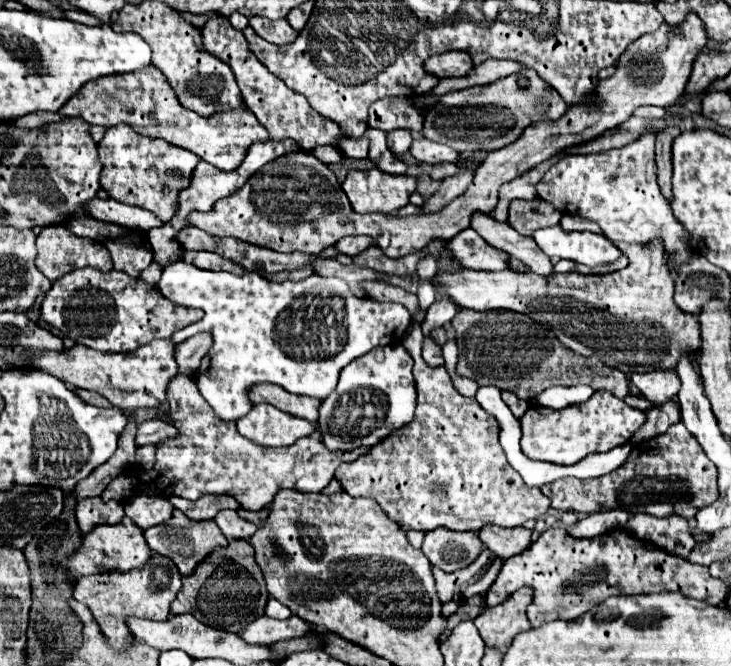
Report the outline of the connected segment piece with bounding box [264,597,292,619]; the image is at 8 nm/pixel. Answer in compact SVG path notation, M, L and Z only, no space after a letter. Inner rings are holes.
M268 599L268 605L266 605L266 609L264 609L264 613L268 615L268 617L272 617L272 619L286 619L286 617L290 617L292 615L292 611L288 611L284 605L280 605L276 599Z

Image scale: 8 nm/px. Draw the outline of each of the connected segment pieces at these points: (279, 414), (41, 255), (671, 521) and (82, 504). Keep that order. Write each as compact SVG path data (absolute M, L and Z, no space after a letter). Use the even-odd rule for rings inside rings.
M254 405L254 409L242 417L242 421L236 421L238 433L262 447L284 447L292 445L302 437L308 437L314 433L316 425L286 415L280 409L274 409L272 405Z
M50 225L50 229L42 229L38 239L36 239L36 245L38 245L38 257L36 257L36 267L50 279L50 281L56 281L60 279L62 275L78 269L78 267L94 267L102 273L108 273L112 271L112 259L110 259L110 253L108 249L98 243L98 241L90 241L90 239L84 239L84 237L78 237L74 235L66 225Z
M636 513L628 519L626 529L634 533L634 537L642 537L676 557L686 557L690 549L696 545L688 521L684 517L650 517L648 513Z
M86 497L86 499L80 499L76 505L76 521L78 521L82 533L86 533L86 529L90 529L90 525L118 523L122 515L124 515L122 503L118 503L114 499L104 503L102 497Z

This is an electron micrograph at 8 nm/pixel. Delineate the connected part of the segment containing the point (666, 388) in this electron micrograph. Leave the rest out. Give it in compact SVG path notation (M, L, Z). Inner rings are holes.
M650 371L650 373L632 373L632 383L644 393L654 405L662 405L674 399L680 391L680 377L676 371Z

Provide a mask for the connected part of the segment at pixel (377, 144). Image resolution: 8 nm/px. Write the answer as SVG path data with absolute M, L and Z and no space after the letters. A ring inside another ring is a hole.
M368 127L366 129L366 137L370 141L368 157L376 163L378 169L382 169L386 173L394 173L394 175L404 175L406 173L406 165L388 149L386 133L384 131Z

